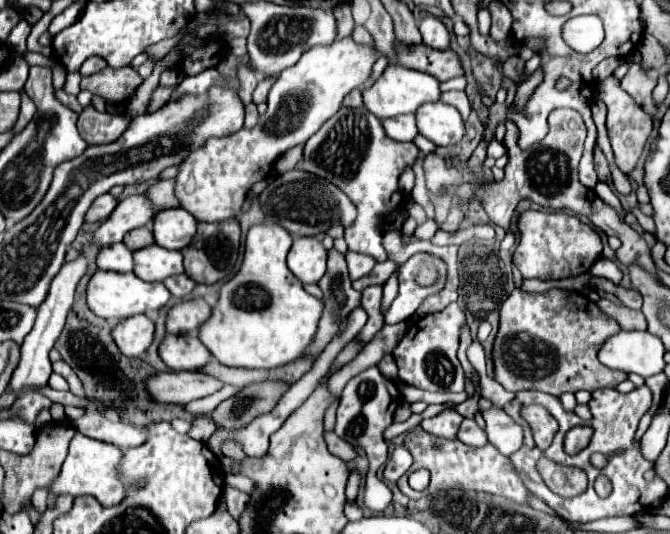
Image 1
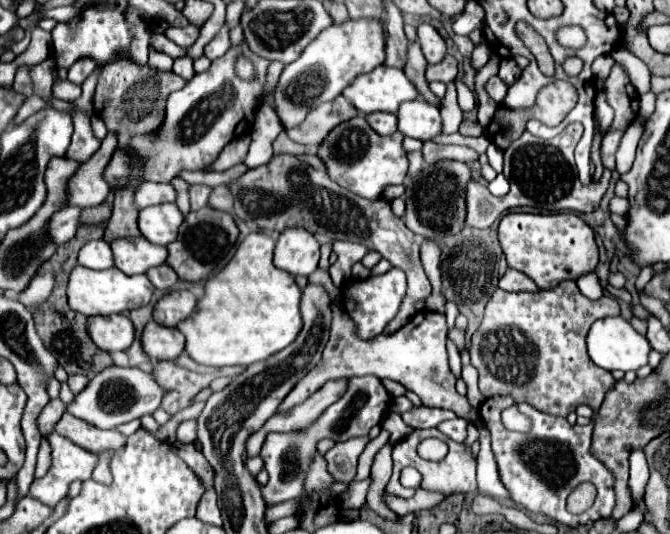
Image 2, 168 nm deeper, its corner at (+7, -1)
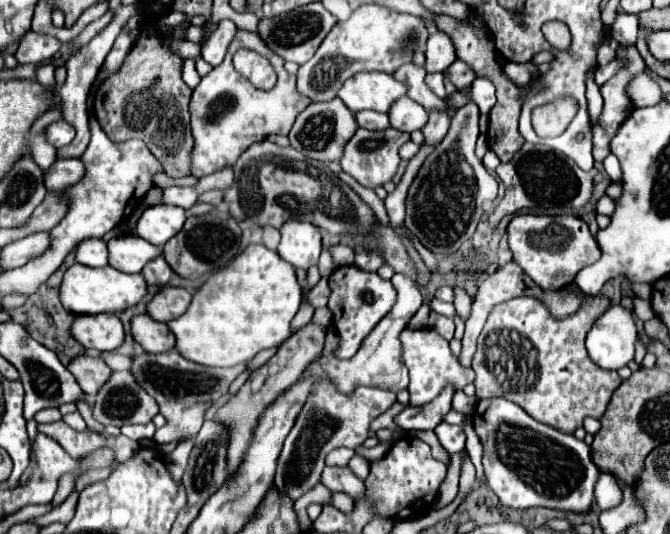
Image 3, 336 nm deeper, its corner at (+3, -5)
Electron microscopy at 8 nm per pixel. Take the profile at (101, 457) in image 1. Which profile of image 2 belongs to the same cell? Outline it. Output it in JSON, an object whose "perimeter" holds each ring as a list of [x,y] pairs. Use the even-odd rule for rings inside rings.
{"perimeter":[[[53,432],[49,436],[51,442],[51,468],[49,472],[31,484],[29,496],[41,500],[43,504],[55,508],[57,502],[67,496],[67,488],[73,480],[89,480],[93,468],[99,462],[99,456],[79,448],[69,438]]]}

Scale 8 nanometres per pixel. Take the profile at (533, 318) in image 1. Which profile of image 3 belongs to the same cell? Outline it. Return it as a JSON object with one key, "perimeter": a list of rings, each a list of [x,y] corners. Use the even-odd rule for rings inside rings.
{"perimeter":[[[531,296],[497,304],[485,322],[473,356],[477,398],[501,396],[519,404],[535,420],[573,434],[583,426],[583,418],[601,418],[611,394],[621,384],[615,370],[599,368],[585,352],[585,336],[591,324],[609,308],[607,298],[585,296],[579,312],[563,322],[551,320],[547,308]],[[531,374],[535,384],[531,386]]]}

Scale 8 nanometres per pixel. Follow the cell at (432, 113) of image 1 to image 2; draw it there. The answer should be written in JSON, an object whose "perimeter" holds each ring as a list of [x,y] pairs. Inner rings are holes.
{"perimeter":[[[423,98],[403,102],[399,106],[397,120],[399,120],[399,132],[401,134],[405,134],[409,138],[417,138],[421,142],[433,140],[435,136],[441,134],[441,128],[443,128],[439,108],[429,104]]]}

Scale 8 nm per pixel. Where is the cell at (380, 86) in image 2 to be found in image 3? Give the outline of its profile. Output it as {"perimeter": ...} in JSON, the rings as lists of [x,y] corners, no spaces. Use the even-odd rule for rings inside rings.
{"perimeter":[[[359,72],[345,80],[337,96],[345,102],[351,112],[375,110],[387,112],[391,104],[405,96],[405,84],[383,72]]]}

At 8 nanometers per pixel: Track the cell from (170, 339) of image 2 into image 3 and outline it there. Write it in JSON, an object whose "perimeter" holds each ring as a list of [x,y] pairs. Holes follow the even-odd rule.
{"perimeter":[[[147,314],[131,318],[131,334],[135,342],[139,342],[145,348],[145,352],[151,354],[167,352],[175,346],[175,336],[171,336],[167,324],[157,322]]]}

